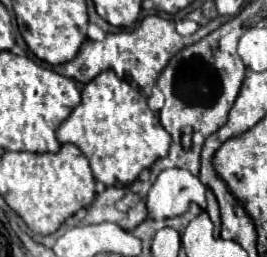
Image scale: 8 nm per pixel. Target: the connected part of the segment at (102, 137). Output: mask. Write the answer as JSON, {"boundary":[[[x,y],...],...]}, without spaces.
{"boundary":[[[113,70],[97,74],[81,90],[81,104],[61,122],[57,130],[61,144],[75,144],[87,158],[97,182],[105,186],[131,186],[139,172],[169,152],[171,136],[159,122],[159,116],[147,106],[147,98]]]}

